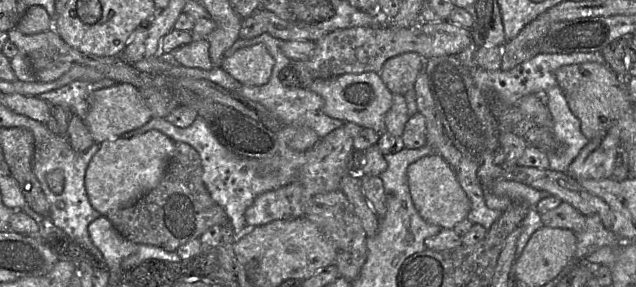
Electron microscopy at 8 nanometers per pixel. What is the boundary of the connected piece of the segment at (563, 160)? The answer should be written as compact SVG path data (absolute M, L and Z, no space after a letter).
M559 85L544 94L546 104L552 114L552 131L557 147L546 152L549 168L567 172L572 161L590 140L582 133L579 119L572 113Z

